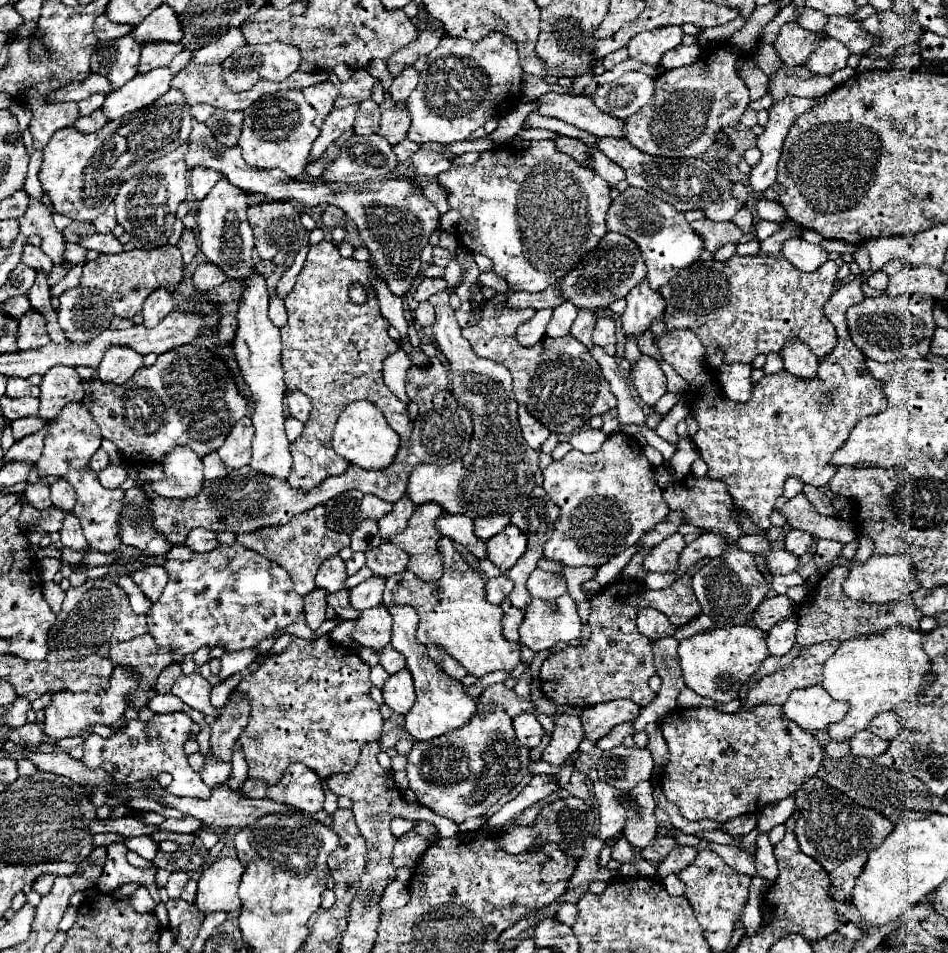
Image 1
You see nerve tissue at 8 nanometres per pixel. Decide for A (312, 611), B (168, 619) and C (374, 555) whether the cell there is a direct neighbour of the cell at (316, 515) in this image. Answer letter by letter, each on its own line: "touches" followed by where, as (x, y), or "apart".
A: touches (309, 592)
B: touches (272, 562)
C: apart

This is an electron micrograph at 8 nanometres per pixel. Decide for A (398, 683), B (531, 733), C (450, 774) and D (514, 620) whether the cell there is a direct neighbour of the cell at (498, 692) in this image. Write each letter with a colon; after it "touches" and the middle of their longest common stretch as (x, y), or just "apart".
A: apart
B: touches (523, 712)
C: touches (497, 706)
D: apart

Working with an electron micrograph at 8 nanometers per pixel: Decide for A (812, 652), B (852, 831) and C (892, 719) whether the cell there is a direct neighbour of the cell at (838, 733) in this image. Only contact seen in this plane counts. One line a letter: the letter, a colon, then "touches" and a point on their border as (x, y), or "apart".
A: touches (826, 660)
B: apart
C: touches (877, 714)

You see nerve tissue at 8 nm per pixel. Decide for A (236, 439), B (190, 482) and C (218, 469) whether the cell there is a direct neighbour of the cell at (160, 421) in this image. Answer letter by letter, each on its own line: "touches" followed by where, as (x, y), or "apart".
A: touches (229, 432)
B: touches (182, 446)
C: touches (208, 453)

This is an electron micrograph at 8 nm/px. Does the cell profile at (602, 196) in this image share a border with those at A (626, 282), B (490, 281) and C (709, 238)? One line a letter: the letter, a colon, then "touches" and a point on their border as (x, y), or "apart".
A: touches (582, 259)
B: touches (503, 279)
C: apart

